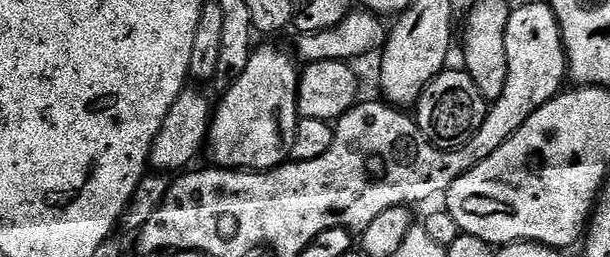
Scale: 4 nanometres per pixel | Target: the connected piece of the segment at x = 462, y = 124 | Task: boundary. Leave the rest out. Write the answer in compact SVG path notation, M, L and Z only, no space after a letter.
M465 69L458 71L443 70L430 82L416 104L416 122L419 129L430 138L432 143L443 149L466 143L478 132L479 125L485 119L488 110L488 100L476 89L476 81Z

